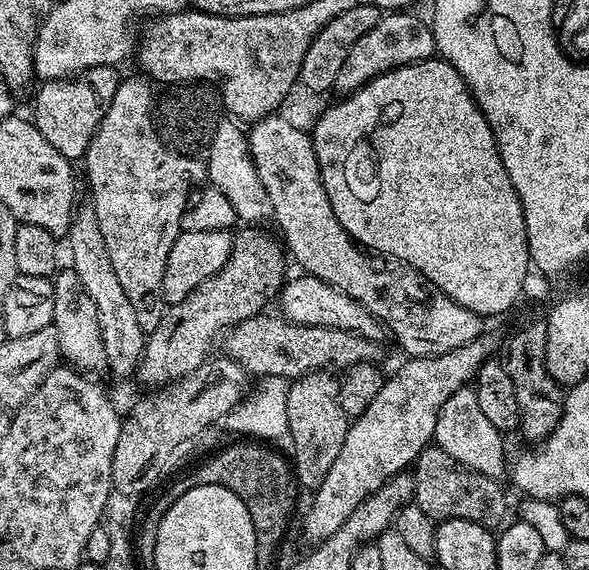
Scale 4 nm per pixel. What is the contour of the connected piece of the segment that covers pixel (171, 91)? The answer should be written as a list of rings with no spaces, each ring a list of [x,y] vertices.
[[[133,70],[124,75],[124,80],[141,80],[149,90],[149,120],[156,124],[157,141],[165,152],[181,160],[200,164],[201,176],[208,179],[212,173],[212,155],[220,128],[224,124],[236,128],[245,136],[252,128],[253,121],[247,116],[238,115],[225,98],[223,79],[213,76],[185,77],[181,80],[163,80],[153,72]]]

